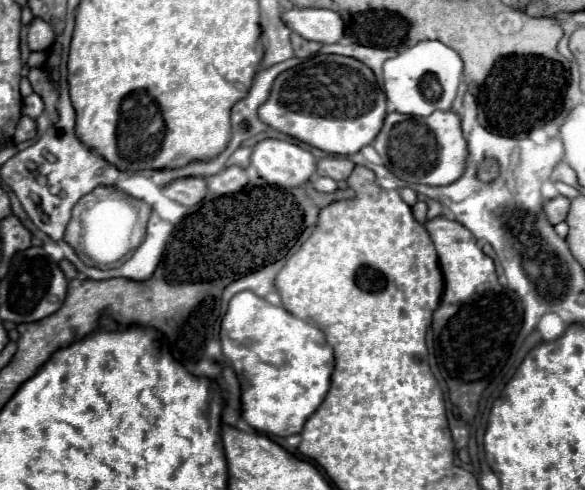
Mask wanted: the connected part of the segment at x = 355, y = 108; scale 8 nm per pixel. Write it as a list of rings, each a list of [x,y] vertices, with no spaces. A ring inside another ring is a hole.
[[[314,55],[312,59],[306,59],[298,67],[288,69],[276,77],[270,99],[258,109],[258,115],[276,131],[282,131],[316,149],[332,155],[352,155],[370,145],[380,133],[382,121],[386,117],[386,95],[378,87],[372,69],[368,69],[358,59],[342,55]]]

